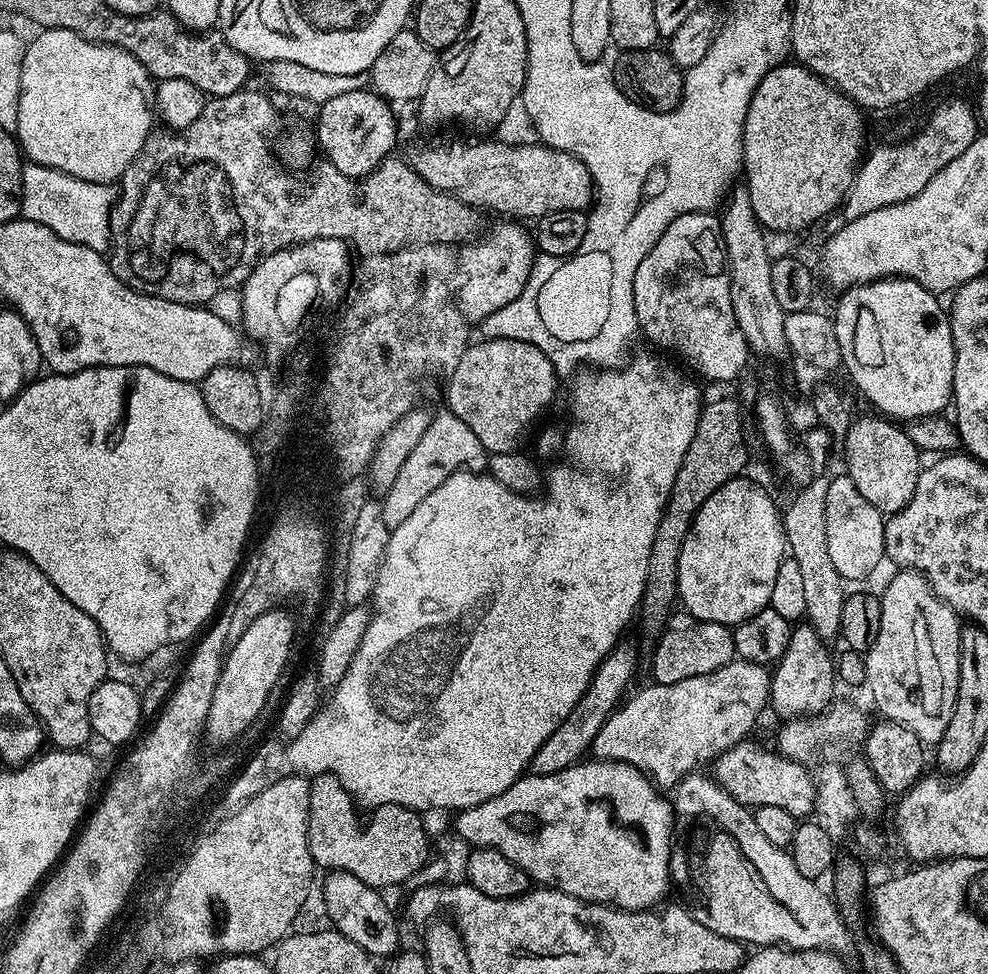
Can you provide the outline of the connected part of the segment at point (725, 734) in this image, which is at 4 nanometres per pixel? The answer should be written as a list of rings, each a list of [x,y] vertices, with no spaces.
[[[739,658],[698,678],[649,685],[641,692],[633,691],[612,713],[606,726],[598,730],[591,755],[634,766],[661,790],[675,789],[699,764],[711,765],[717,756],[739,744],[770,704],[769,669]]]

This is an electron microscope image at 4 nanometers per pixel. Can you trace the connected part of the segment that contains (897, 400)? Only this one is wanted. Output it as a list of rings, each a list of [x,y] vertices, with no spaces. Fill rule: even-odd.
[[[893,278],[890,280],[876,280],[873,284],[860,284],[857,288],[849,288],[843,293],[844,296],[836,304],[836,316],[834,323],[838,334],[838,346],[842,350],[842,368],[848,371],[850,379],[856,383],[856,388],[877,408],[877,413],[891,418],[896,422],[907,422],[910,420],[923,420],[926,416],[934,416],[945,411],[952,399],[952,379],[954,378],[954,338],[952,337],[952,322],[949,313],[940,305],[941,297],[937,293],[918,286],[913,280],[901,280]]]

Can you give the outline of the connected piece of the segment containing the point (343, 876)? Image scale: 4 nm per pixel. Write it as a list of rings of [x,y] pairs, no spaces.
[[[331,871],[322,888],[324,896],[324,904],[326,906],[326,914],[332,920],[331,924],[335,931],[343,934],[344,937],[350,938],[352,942],[357,942],[358,946],[362,946],[369,956],[373,958],[381,958],[380,956],[393,957],[401,947],[400,932],[396,924],[396,918],[390,910],[387,902],[384,900],[385,896],[379,889],[369,886],[368,883],[362,882],[360,878],[354,874],[348,874],[345,871]]]

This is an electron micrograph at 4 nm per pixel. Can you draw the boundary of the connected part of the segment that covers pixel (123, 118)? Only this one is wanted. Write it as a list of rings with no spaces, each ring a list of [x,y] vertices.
[[[46,28],[35,33],[37,36],[33,38],[33,40],[29,39],[27,41],[24,57],[22,58],[22,78],[20,79],[20,101],[18,102],[18,122],[16,123],[15,137],[20,145],[21,153],[31,163],[33,164],[41,164],[42,166],[50,166],[54,170],[62,170],[66,174],[70,174],[74,178],[82,178],[86,182],[94,182],[95,184],[112,184],[113,182],[119,181],[120,177],[123,176],[125,170],[130,166],[130,162],[134,162],[134,158],[136,155],[140,153],[142,150],[142,146],[146,142],[146,138],[148,137],[149,132],[153,131],[154,124],[152,124],[152,116],[154,120],[154,108],[150,103],[150,93],[154,88],[154,81],[152,75],[146,71],[146,69],[142,66],[142,62],[138,62],[138,58],[134,58],[130,55],[126,50],[122,50],[121,48],[115,48],[114,46],[110,46],[109,44],[95,44],[94,42],[90,42],[86,38],[82,38],[76,32],[71,32],[70,30],[62,30],[61,28]]]

